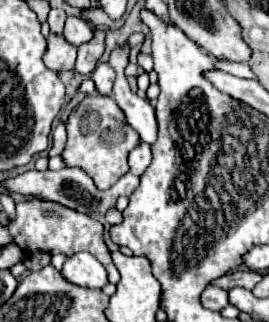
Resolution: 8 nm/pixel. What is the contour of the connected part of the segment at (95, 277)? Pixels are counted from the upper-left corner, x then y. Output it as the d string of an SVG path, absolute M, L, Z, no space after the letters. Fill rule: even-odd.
M75 253L63 265L63 277L75 285L101 289L107 285L107 271L105 267L91 255L91 253Z

